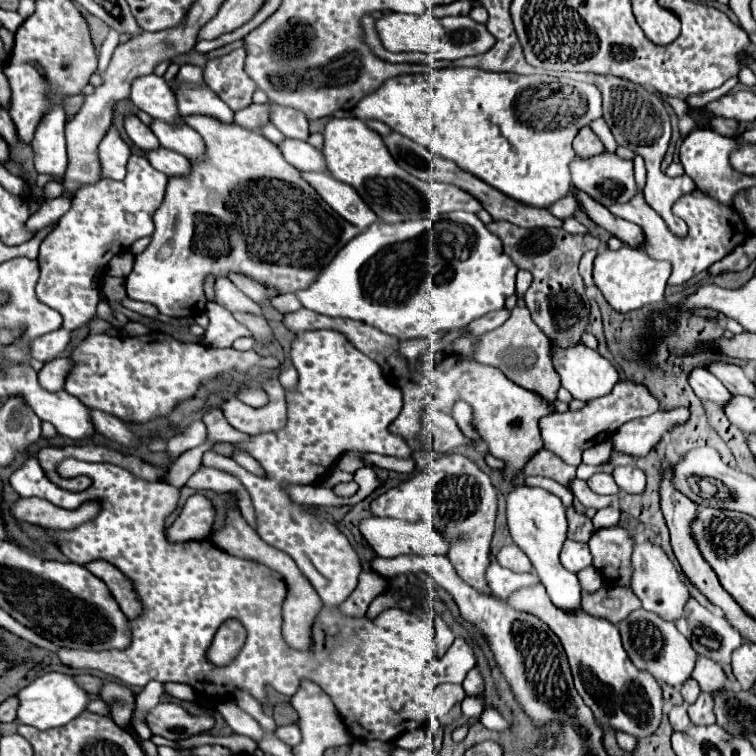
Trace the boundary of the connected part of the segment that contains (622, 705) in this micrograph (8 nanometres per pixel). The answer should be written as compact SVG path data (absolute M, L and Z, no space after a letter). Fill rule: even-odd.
M541 584L521 588L519 592L515 592L515 596L511 596L507 604L519 608L521 612L539 616L559 636L573 670L575 688L601 726L611 726L613 730L631 734L635 738L647 738L659 728L663 718L661 686L653 676L639 672L639 668L635 668L635 664L629 660L627 652L621 646L621 636L615 624L585 616L583 610L575 612L575 616L559 612L559 608L551 604Z

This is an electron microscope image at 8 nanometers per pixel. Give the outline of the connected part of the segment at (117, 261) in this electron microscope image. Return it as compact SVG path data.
M119 252L111 262L109 262L109 268L107 268L107 274L109 276L115 276L115 278L125 278L133 268L133 254L131 252Z

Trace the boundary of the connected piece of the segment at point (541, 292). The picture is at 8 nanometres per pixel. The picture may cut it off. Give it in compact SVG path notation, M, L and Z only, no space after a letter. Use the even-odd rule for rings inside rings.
M491 222L487 228L499 236L507 256L511 256L519 268L533 274L531 288L525 292L525 304L541 332L551 338L557 348L571 348L581 344L581 336L589 324L589 300L585 296L585 284L577 266L583 252L601 246L599 238L589 234L569 234L563 228L527 230L511 222Z

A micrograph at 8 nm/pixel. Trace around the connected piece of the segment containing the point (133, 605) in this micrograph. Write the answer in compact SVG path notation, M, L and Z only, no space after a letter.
M97 560L97 562L87 564L87 570L91 570L97 578L105 580L107 588L111 590L111 594L115 596L119 608L123 610L123 614L127 618L137 618L141 614L141 604L139 604L139 598L133 590L131 580L127 576L123 576L115 566L111 566L103 560Z

